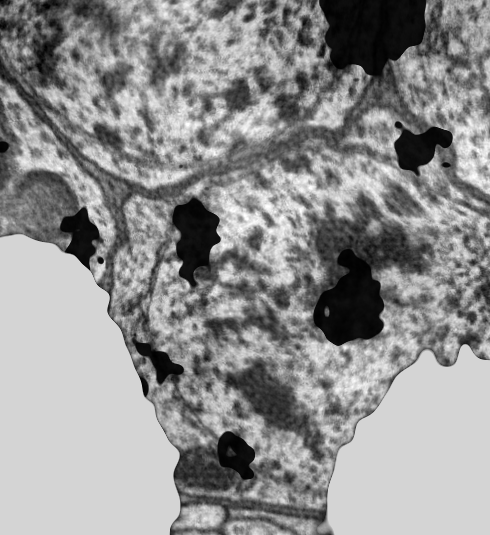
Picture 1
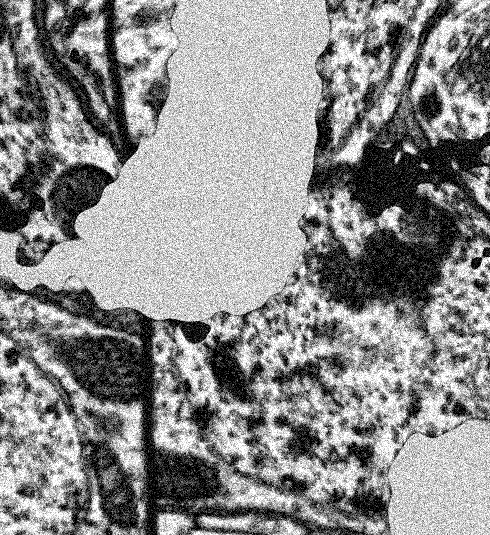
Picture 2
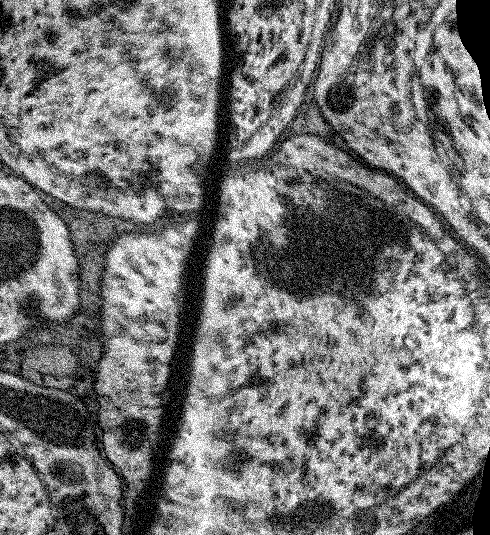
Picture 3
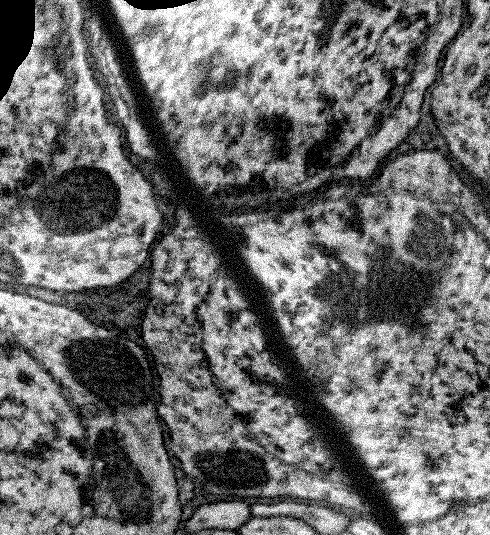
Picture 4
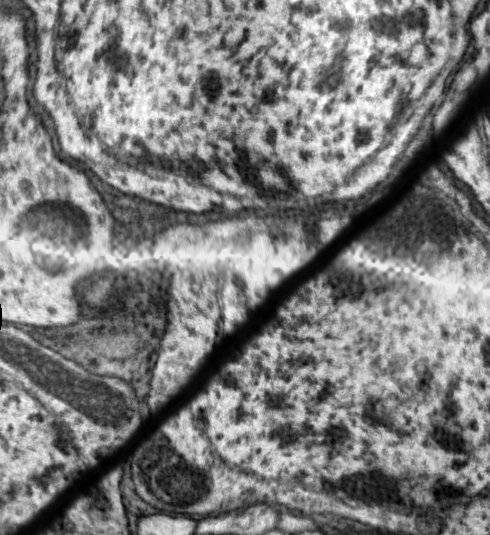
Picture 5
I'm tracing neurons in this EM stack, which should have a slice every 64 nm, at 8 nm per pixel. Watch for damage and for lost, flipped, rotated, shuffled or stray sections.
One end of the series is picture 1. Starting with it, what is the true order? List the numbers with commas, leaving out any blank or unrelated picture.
1, 4, 2, 3, 5

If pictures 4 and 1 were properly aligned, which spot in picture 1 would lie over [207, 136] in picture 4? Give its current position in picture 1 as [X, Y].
[177, 114]

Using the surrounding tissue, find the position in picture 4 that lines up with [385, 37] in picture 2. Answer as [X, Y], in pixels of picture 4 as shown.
[401, 60]

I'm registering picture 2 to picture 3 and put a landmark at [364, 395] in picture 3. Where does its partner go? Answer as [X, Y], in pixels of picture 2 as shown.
[420, 403]

